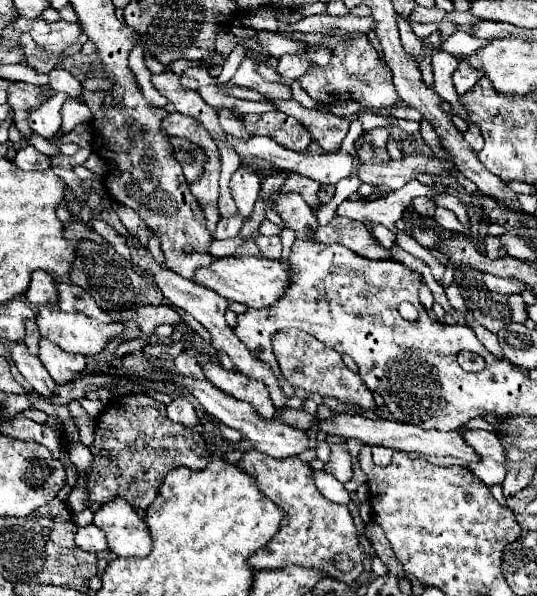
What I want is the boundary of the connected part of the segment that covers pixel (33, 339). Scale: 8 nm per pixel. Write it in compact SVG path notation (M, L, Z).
M27 320L27 334L25 334L25 338L23 338L23 344L27 346L27 350L29 350L29 354L33 354L33 356L37 356L37 350L39 350L39 340L41 340L41 336L37 334L37 324L33 322L33 320Z

